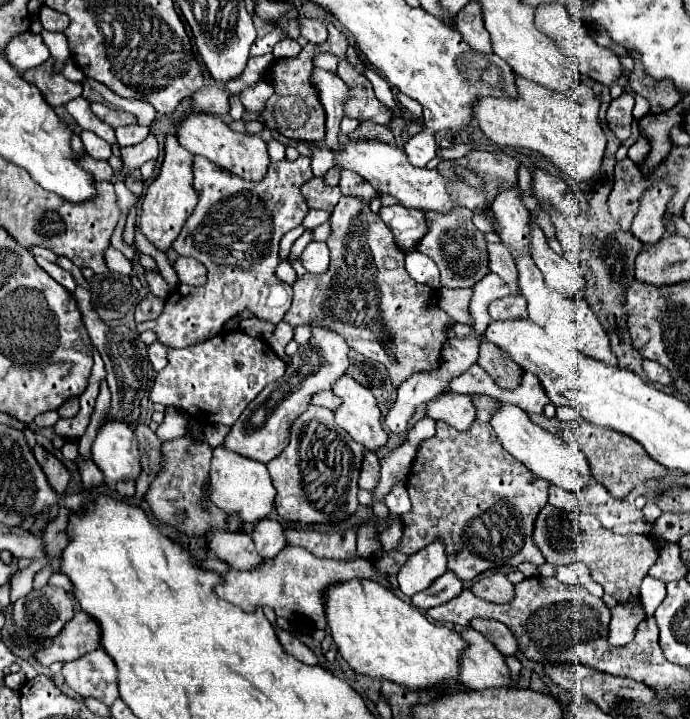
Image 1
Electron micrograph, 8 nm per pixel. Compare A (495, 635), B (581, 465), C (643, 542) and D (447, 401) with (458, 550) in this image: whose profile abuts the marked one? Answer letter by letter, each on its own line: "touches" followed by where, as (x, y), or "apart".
A: apart
B: touches (508, 451)
C: touches (533, 530)
D: touches (464, 429)

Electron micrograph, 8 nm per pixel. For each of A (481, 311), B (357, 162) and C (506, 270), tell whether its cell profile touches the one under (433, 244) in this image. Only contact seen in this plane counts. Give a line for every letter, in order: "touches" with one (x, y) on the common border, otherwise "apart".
A: touches (480, 279)
B: touches (441, 214)
C: touches (487, 257)

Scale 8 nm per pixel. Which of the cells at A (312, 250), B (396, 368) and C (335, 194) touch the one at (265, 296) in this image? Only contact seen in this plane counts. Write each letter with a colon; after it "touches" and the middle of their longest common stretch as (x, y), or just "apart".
A: apart
B: touches (290, 303)
C: touches (302, 195)

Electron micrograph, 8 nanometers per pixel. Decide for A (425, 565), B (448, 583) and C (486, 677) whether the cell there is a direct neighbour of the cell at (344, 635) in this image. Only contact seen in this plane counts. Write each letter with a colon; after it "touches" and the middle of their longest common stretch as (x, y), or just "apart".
A: touches (403, 596)
B: touches (415, 606)
C: touches (458, 657)

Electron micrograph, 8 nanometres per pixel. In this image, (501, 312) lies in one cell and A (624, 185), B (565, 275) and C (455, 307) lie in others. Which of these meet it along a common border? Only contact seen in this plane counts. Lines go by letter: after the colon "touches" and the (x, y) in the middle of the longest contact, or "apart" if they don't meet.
A: apart
B: apart
C: apart

